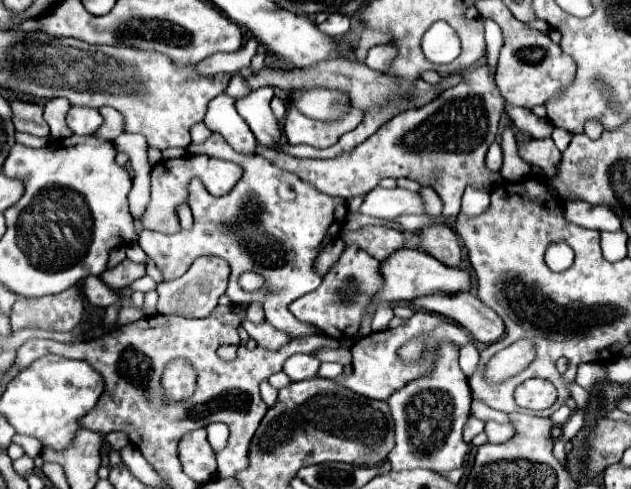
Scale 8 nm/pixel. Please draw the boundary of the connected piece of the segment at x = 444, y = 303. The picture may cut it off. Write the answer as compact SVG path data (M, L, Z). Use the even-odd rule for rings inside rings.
M471 293L425 295L413 299L411 307L415 311L431 311L459 323L481 343L493 343L505 333L505 325L498 315Z

